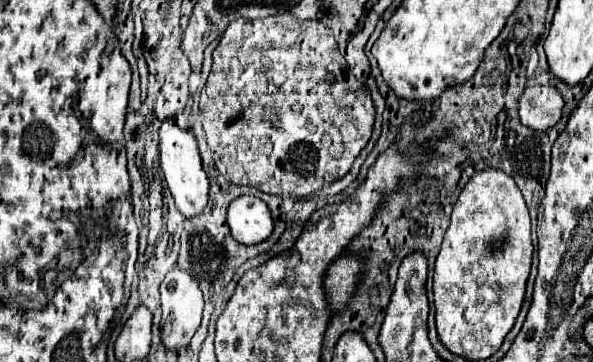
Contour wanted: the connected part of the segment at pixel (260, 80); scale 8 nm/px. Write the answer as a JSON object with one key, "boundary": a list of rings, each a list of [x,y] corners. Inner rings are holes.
{"boundary":[[[268,16],[262,20],[232,20],[228,28],[220,34],[220,42],[212,52],[212,72],[204,84],[204,90],[200,94],[200,114],[202,114],[202,126],[208,138],[208,146],[212,150],[212,158],[216,164],[216,170],[232,184],[238,186],[250,186],[266,194],[276,194],[276,196],[292,196],[294,200],[302,200],[318,192],[320,188],[330,186],[332,182],[344,178],[362,148],[368,144],[372,136],[372,124],[374,124],[374,104],[370,98],[368,88],[350,74],[348,64],[344,56],[338,50],[338,44],[334,40],[332,30],[328,30],[322,22],[318,20],[300,20],[296,16]]]}

